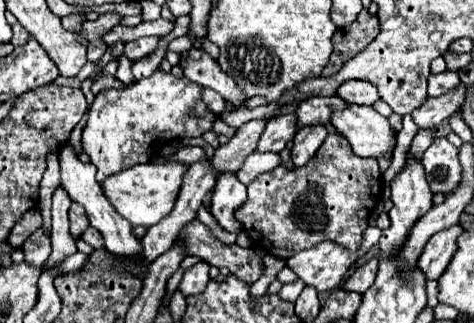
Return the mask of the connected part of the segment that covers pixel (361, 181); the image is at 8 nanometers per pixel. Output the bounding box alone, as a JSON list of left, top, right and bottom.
[236,133,382,259]

